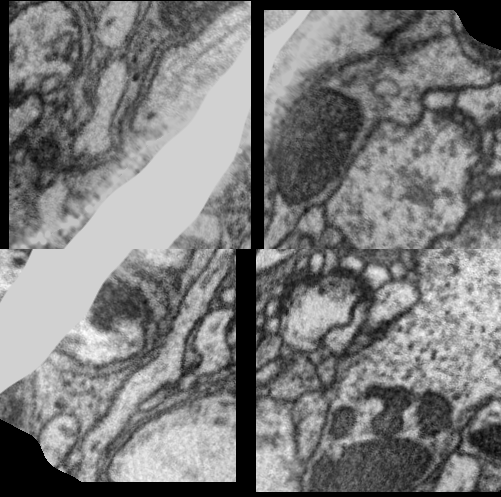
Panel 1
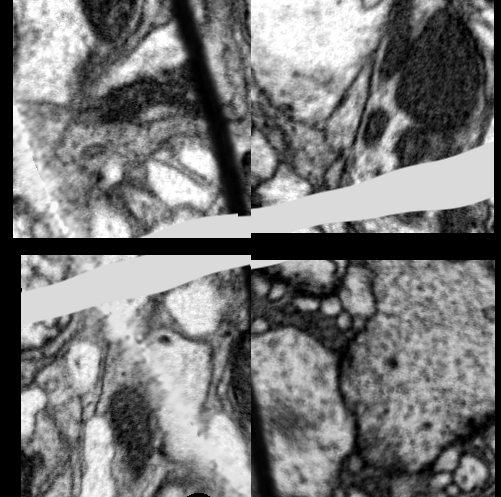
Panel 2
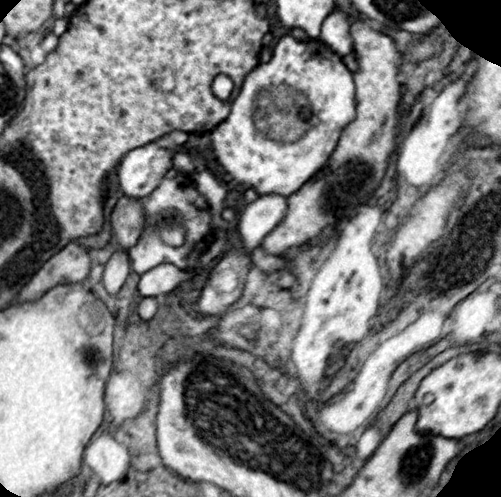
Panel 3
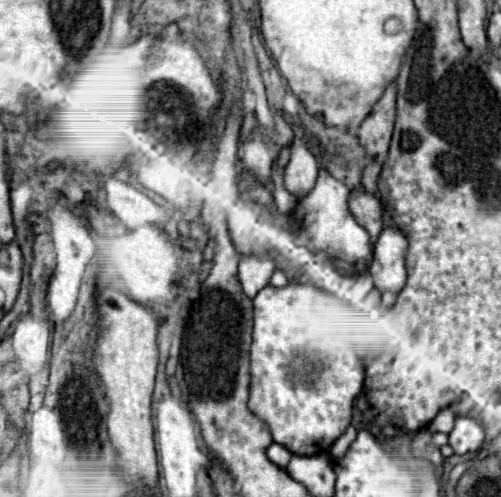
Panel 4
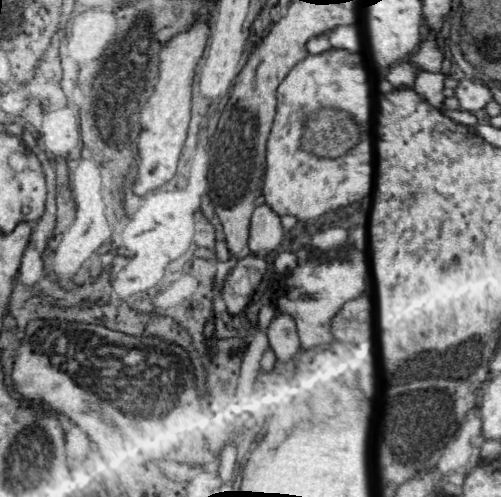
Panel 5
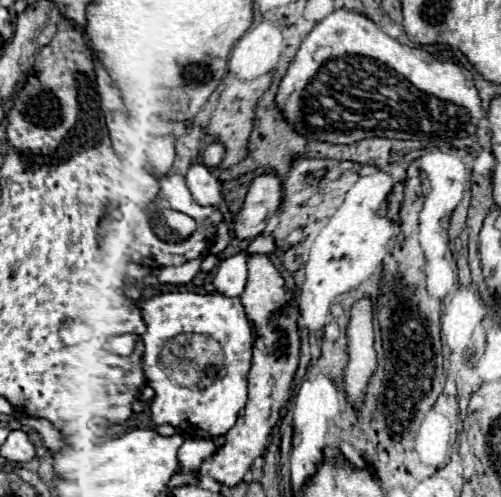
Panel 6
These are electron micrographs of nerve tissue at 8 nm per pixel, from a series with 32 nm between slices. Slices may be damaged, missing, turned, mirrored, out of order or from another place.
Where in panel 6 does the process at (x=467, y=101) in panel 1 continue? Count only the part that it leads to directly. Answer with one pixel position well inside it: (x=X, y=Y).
(x=194, y=449)

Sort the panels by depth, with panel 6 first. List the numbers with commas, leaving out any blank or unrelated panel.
6, 3, 5, 4, 2, 1

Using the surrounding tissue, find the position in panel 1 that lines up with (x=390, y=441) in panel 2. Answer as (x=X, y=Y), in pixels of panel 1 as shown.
(x=495, y=222)

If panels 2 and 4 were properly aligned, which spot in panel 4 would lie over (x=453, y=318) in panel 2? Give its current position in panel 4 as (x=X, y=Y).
(x=476, y=287)

